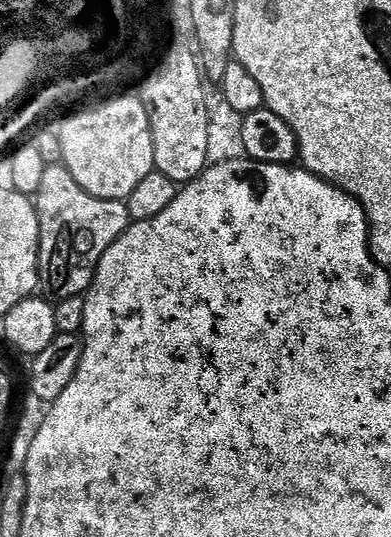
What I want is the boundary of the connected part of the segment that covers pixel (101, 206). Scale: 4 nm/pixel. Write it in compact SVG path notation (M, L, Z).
M46 166L38 194L33 196L40 221L38 286L41 294L51 301L85 296L94 283L104 253L132 222L123 200L92 197L67 167L57 166Z

